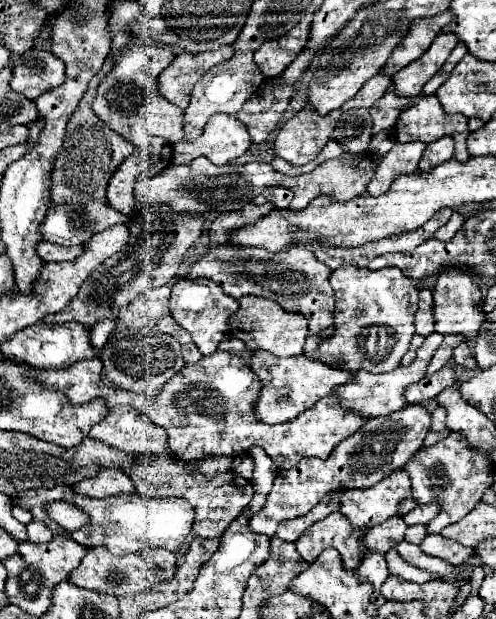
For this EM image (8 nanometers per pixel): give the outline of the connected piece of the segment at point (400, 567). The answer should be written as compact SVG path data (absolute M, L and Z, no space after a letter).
M394 548L388 550L386 562L388 562L390 574L400 576L400 578L406 578L406 580L416 582L416 584L426 584L426 582L430 582L430 580L438 580L438 578L440 578L438 574L430 574L430 572L426 572L426 570L418 570L416 566L408 564L408 562L398 554L398 550L394 550Z

